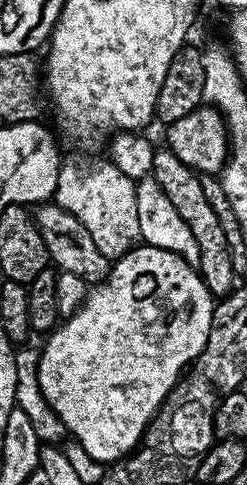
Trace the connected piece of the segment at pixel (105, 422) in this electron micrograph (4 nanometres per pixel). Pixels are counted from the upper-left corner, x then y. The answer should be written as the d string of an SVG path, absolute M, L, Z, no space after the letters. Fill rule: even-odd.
M146 244L136 245L127 254L114 259L113 265L107 271L107 277L88 293L86 302L74 314L64 317L55 329L46 335L47 343L41 346L38 375L40 390L47 401L47 408L56 414L64 425L66 433L74 441L79 442L93 460L102 464L114 464L126 458L143 441L147 425L154 420L163 403L167 401L169 392L178 384L181 375L205 348L216 305L216 299L209 292L203 277L199 275L198 269L192 263L186 262L173 252L165 252L165 248L153 248Z

